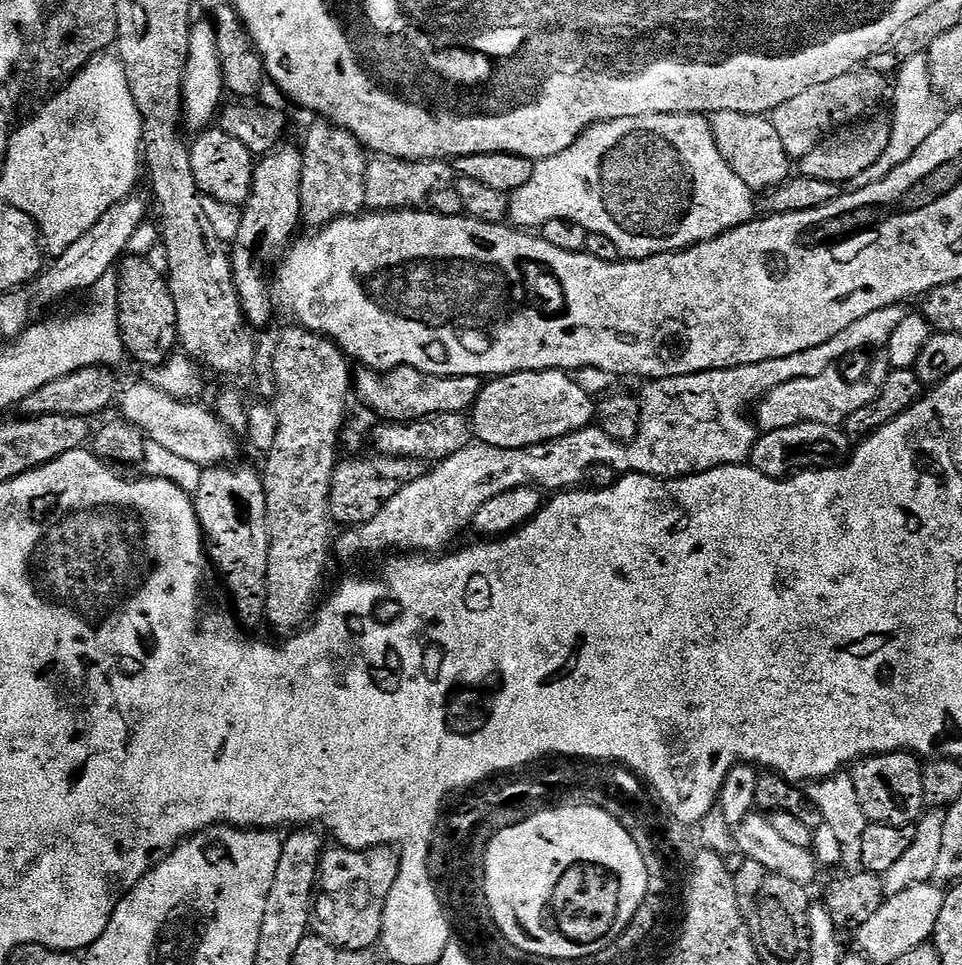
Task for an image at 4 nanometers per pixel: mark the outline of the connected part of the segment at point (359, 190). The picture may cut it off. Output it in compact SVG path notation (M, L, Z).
M316 122L312 129L304 136L304 144L302 143L302 151L304 157L302 158L302 178L300 179L300 218L305 225L309 224L309 229L319 230L325 228L330 222L335 220L341 220L344 216L359 216L365 211L364 199L366 198L366 166L368 165L368 160L366 159L365 151L362 146L357 143L355 139L348 132L343 129L333 126L328 122Z

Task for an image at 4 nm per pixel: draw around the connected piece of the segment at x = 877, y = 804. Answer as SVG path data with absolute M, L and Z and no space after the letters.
M883 752L877 756L861 756L851 765L850 775L854 791L858 794L858 806L866 814L869 824L885 824L906 828L915 825L924 815L924 791L922 790L921 757L910 752Z

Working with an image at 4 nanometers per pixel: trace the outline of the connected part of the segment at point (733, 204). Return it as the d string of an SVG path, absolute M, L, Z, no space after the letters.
M646 114L642 118L618 118L610 122L594 124L591 128L587 128L569 148L562 150L562 154L554 154L550 158L539 161L535 165L530 182L511 193L507 219L520 230L539 230L544 223L550 222L551 219L569 220L570 223L576 223L584 228L587 233L606 234L606 238L610 238L610 242L614 242L614 246L618 246L621 257L645 260L658 254L681 252L684 248L693 248L704 240L713 240L715 236L720 236L732 228L748 223L757 215L757 212L758 204L754 199L753 189L748 188L746 182L742 182L742 178L738 178L738 174L734 174L734 170L730 170L730 166L722 158L722 154L718 154L712 127L703 115Z

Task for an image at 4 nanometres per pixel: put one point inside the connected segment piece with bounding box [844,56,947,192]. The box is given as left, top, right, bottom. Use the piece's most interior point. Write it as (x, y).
(917, 111)

